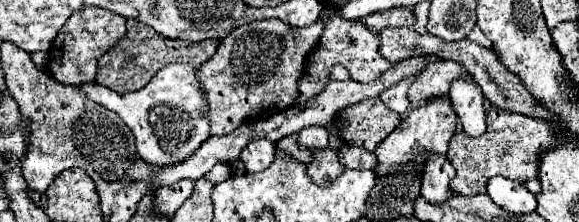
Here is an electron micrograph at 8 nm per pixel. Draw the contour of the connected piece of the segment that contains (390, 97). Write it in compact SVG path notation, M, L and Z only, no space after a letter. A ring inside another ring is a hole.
M417 73L417 75L413 75L413 77L405 77L405 81L399 81L397 85L393 85L393 87L387 89L385 93L381 93L379 99L381 99L391 111L395 111L395 113L399 113L399 115L407 113L407 107L409 107L407 89L409 89L409 85L413 85L413 81L415 81L419 75L421 75L421 73Z

